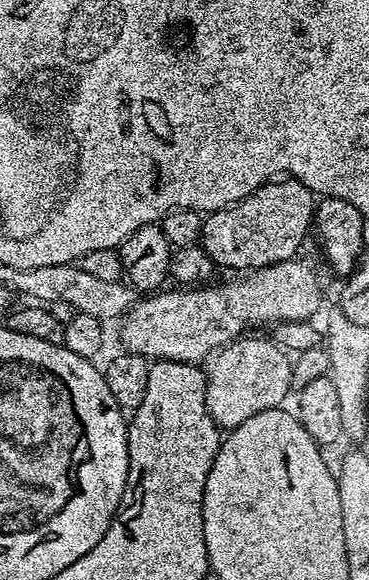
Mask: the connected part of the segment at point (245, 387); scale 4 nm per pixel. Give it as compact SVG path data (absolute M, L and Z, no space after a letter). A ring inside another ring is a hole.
M243 336L222 347L206 375L205 403L220 429L230 430L261 411L278 409L292 391L292 359L272 339Z

